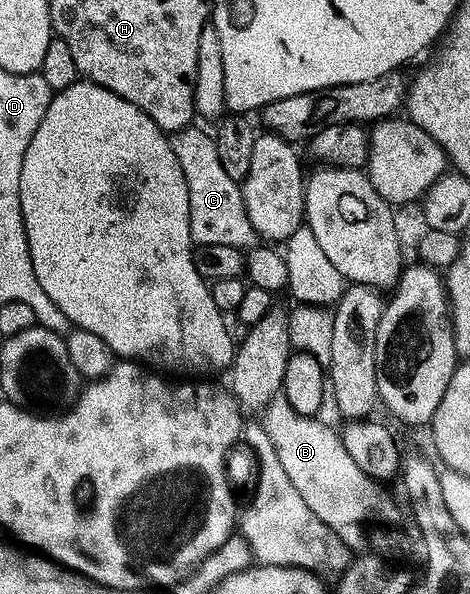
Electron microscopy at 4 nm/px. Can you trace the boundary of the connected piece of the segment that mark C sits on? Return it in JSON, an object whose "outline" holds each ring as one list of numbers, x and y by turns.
{"outline":[[197,126,183,128,180,132,171,133,170,139,174,158,178,158,178,166,182,166,182,174,186,174,186,190,190,194,190,234,192,243,196,246,217,244,218,246,234,246,248,250,257,243,258,237,244,206,244,194,241,185,222,167,218,158,218,146,215,135,211,131,203,132]]}

